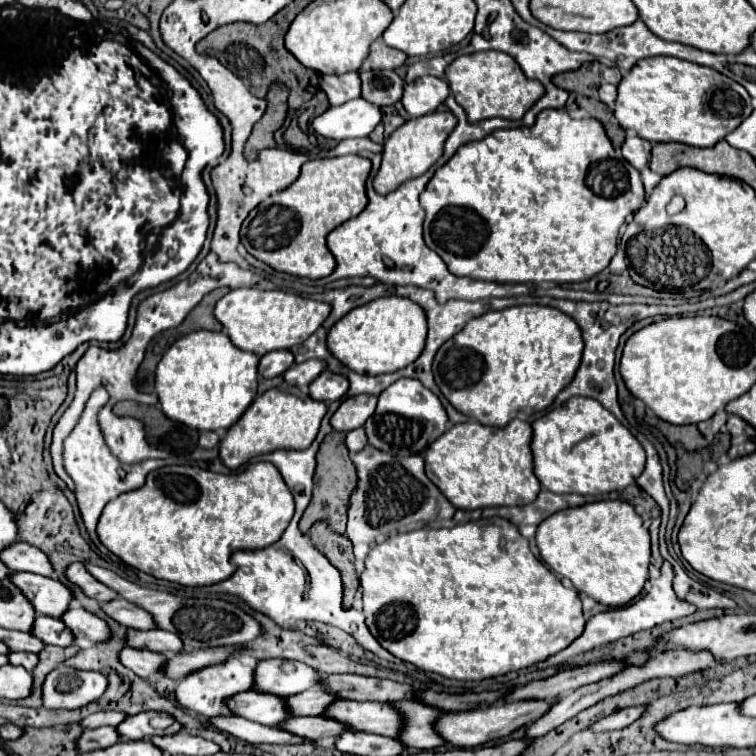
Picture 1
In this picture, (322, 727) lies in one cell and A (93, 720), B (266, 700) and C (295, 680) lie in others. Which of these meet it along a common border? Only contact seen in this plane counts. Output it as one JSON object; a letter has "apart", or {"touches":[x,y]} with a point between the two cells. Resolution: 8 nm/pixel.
{"A":"apart","B":{"touches":[282,721]},"C":"apart"}

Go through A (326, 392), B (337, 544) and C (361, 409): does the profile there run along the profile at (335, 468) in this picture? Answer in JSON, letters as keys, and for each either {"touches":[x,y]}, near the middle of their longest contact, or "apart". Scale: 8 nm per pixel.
{"A":"apart","B":{"touches":[327,527]},"C":{"touches":[339,431]}}

